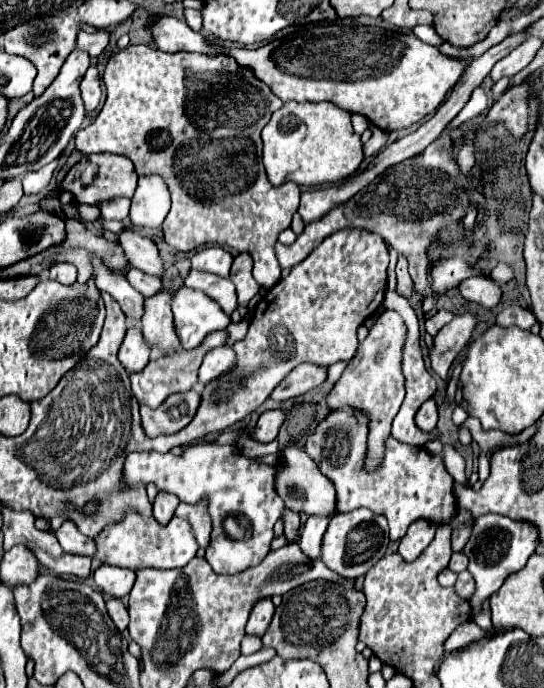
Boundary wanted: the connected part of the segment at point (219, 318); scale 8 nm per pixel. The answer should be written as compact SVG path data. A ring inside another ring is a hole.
M185 285L173 293L171 311L175 333L183 349L197 347L207 333L225 329L231 323L231 319L221 311L221 307L213 299Z

